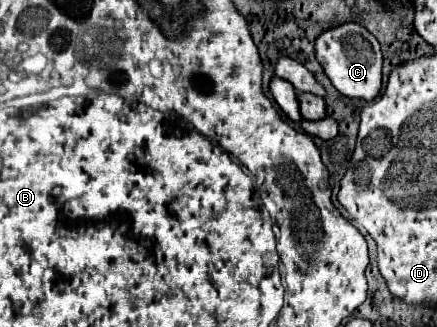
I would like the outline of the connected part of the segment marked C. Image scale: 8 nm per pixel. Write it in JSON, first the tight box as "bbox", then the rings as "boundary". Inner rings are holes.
{"bbox":[315,22,381,100],"boundary":[[[355,22],[339,24],[331,30],[325,30],[315,40],[315,56],[321,62],[325,74],[333,82],[333,86],[349,96],[349,98],[361,98],[361,100],[373,100],[381,90],[381,48],[377,38]]]}

